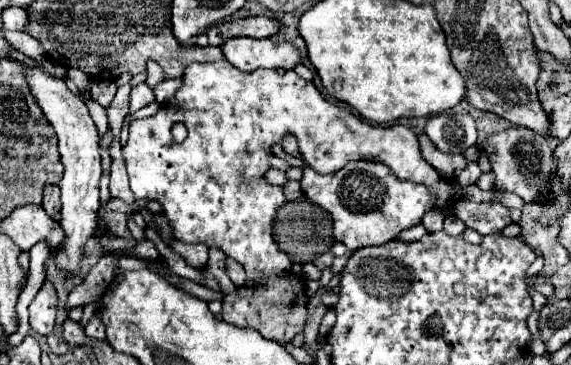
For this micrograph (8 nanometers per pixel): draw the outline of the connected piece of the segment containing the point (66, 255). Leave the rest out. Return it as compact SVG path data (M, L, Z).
M27 66L29 72L29 86L33 88L33 96L37 104L41 106L45 118L55 128L55 134L59 138L59 152L61 162L65 166L65 174L59 182L61 188L61 228L65 230L67 238L61 244L61 252L55 256L57 264L65 272L73 272L79 268L79 262L83 258L83 246L93 236L93 230L97 226L97 208L99 202L99 178L101 178L101 156L99 156L99 136L97 128L89 116L89 110L85 102L75 96L67 84L59 78L53 78L47 74L41 66Z

